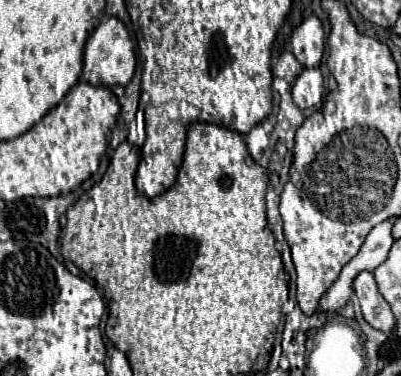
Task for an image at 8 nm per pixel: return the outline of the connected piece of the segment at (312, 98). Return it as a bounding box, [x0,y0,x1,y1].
[292,68,324,110]

